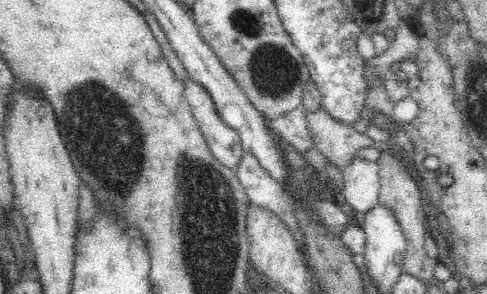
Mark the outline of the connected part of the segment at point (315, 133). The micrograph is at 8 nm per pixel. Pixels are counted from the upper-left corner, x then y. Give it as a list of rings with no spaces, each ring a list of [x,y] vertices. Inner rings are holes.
[[[323,107],[319,110],[303,110],[314,148],[340,170],[357,156],[360,149],[368,148],[373,142],[354,126],[348,126],[330,116]]]

